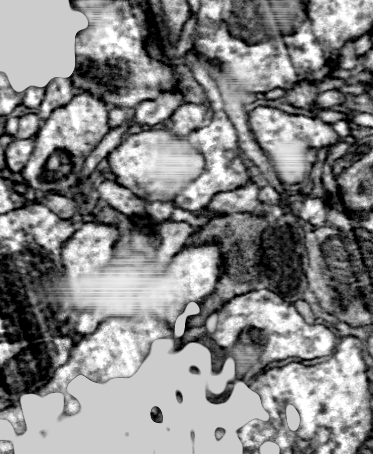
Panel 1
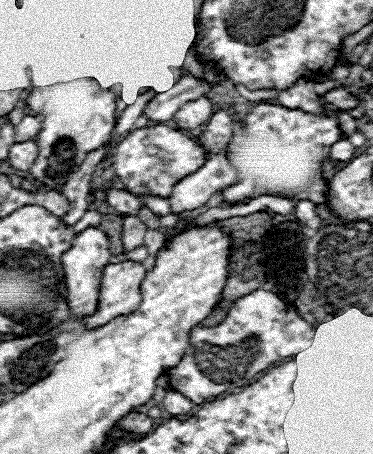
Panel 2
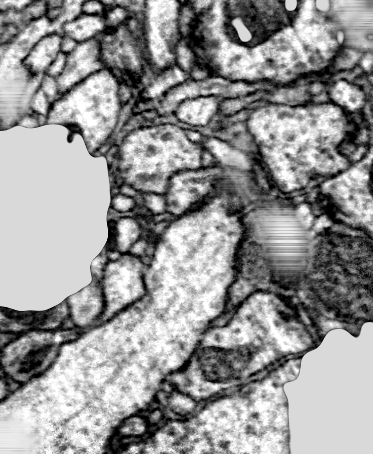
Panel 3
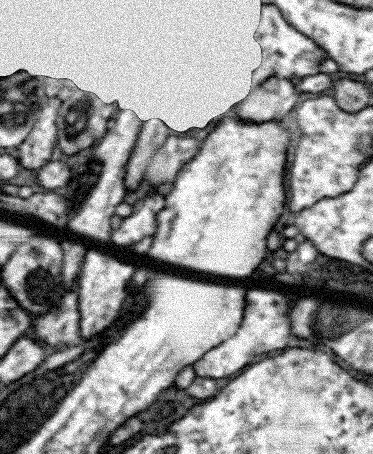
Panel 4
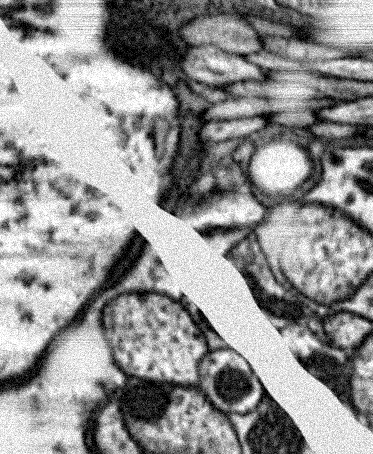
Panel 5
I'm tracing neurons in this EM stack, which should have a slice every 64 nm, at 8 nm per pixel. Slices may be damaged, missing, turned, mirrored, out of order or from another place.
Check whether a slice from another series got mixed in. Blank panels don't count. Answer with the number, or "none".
5

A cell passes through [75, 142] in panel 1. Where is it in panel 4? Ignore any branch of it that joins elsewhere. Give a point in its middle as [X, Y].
[84, 119]

